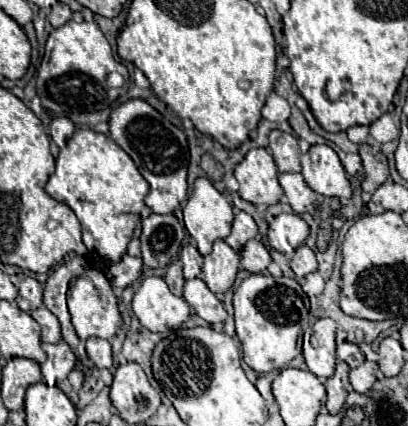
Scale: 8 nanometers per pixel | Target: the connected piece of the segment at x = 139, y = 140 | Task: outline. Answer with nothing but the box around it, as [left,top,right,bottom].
[110,100,190,214]

